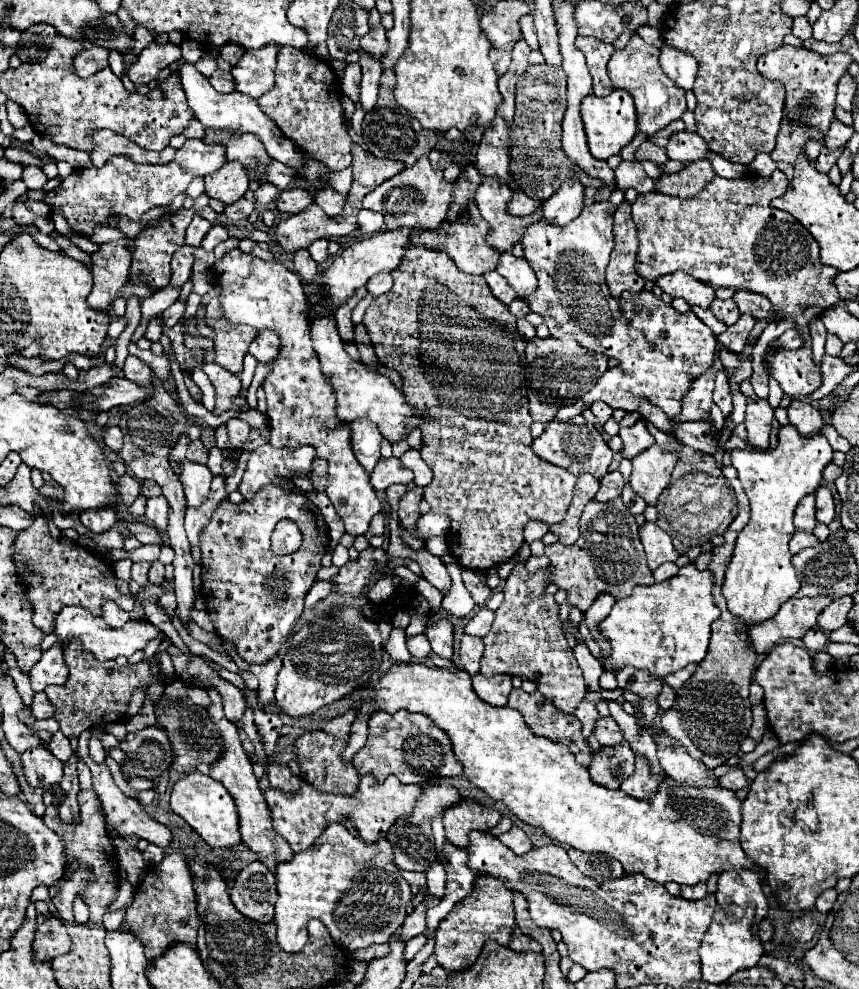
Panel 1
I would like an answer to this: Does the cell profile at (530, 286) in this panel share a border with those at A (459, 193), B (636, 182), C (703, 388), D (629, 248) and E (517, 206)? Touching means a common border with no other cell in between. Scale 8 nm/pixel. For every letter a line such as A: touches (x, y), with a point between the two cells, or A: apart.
A: touches (497, 261)
B: apart
C: apart
D: apart
E: apart

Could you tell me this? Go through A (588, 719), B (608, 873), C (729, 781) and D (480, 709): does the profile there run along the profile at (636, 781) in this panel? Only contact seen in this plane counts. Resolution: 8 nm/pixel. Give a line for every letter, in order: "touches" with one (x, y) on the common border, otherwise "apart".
A: apart
B: apart
C: apart
D: touches (639, 799)

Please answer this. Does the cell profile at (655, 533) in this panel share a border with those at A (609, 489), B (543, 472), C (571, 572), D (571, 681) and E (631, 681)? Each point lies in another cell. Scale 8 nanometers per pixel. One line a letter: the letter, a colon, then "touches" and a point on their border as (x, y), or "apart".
A: apart
B: apart
C: touches (643, 549)
D: apart
E: apart

